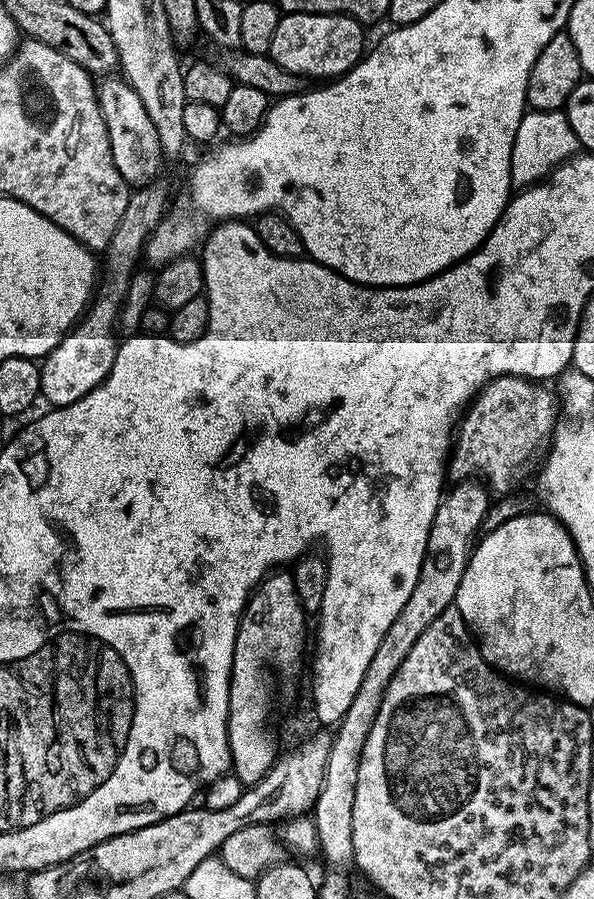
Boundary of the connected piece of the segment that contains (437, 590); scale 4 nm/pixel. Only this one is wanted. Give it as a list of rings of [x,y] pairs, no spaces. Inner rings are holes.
[[[475,479],[462,480],[452,487],[456,488],[449,487],[441,495],[440,505],[434,514],[422,570],[418,570],[418,582],[414,582],[414,591],[410,593],[410,598],[406,598],[406,606],[402,606],[390,630],[386,630],[374,658],[370,658],[370,666],[366,666],[366,674],[362,674],[362,686],[358,686],[354,702],[350,702],[346,714],[342,714],[339,724],[335,725],[331,733],[326,778],[322,778],[322,790],[311,810],[310,818],[319,838],[319,855],[324,855],[325,862],[332,868],[344,868],[353,863],[354,793],[358,790],[358,762],[362,762],[362,746],[366,746],[370,726],[374,726],[374,718],[378,716],[378,706],[382,706],[386,686],[390,686],[390,678],[394,678],[406,654],[410,654],[410,646],[422,638],[422,630],[426,630],[426,626],[430,626],[430,622],[434,622],[442,610],[455,605],[462,574],[472,556],[474,541],[490,507],[490,492],[483,483]]]

